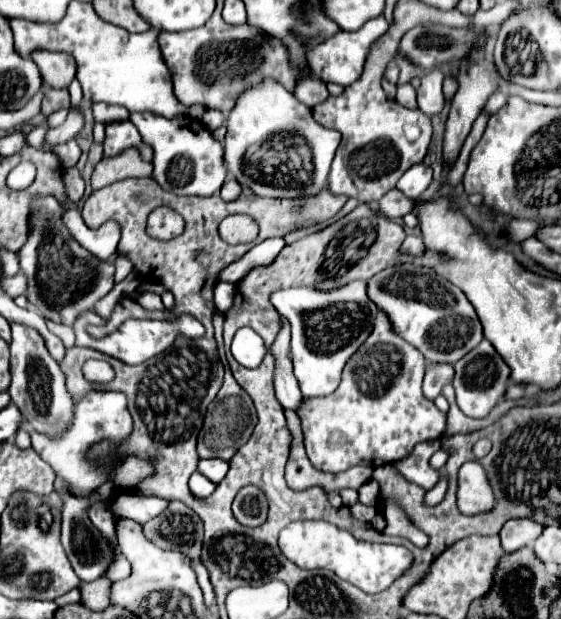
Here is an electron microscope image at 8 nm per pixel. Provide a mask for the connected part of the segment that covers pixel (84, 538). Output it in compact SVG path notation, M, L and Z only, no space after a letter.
M98 488L90 494L74 494L70 490L66 492L60 492L62 498L64 498L64 506L62 506L62 546L66 550L66 556L76 572L76 576L82 580L82 582L92 582L96 578L100 578L110 560L112 560L112 550L108 546L108 542L100 536L100 532L94 528L94 524L90 522L88 518L88 508L94 504L94 502L106 502L110 496L112 496L112 490L114 488Z

